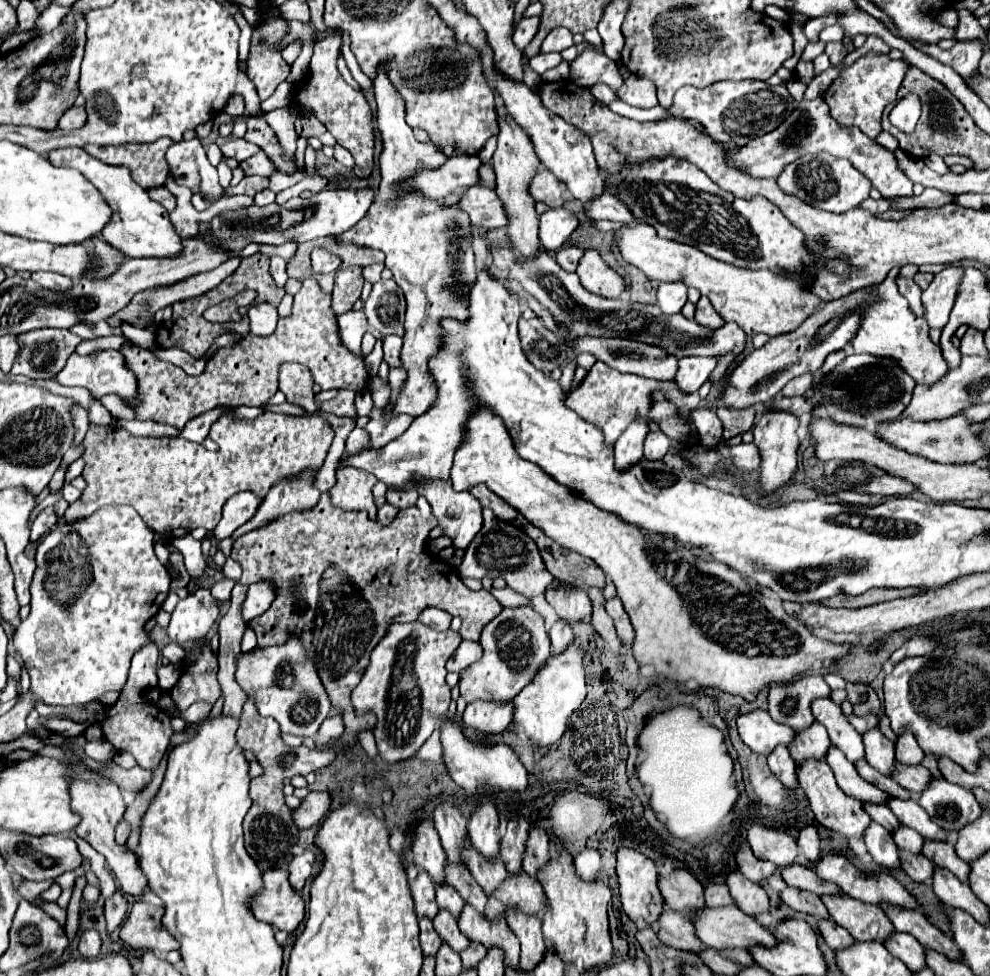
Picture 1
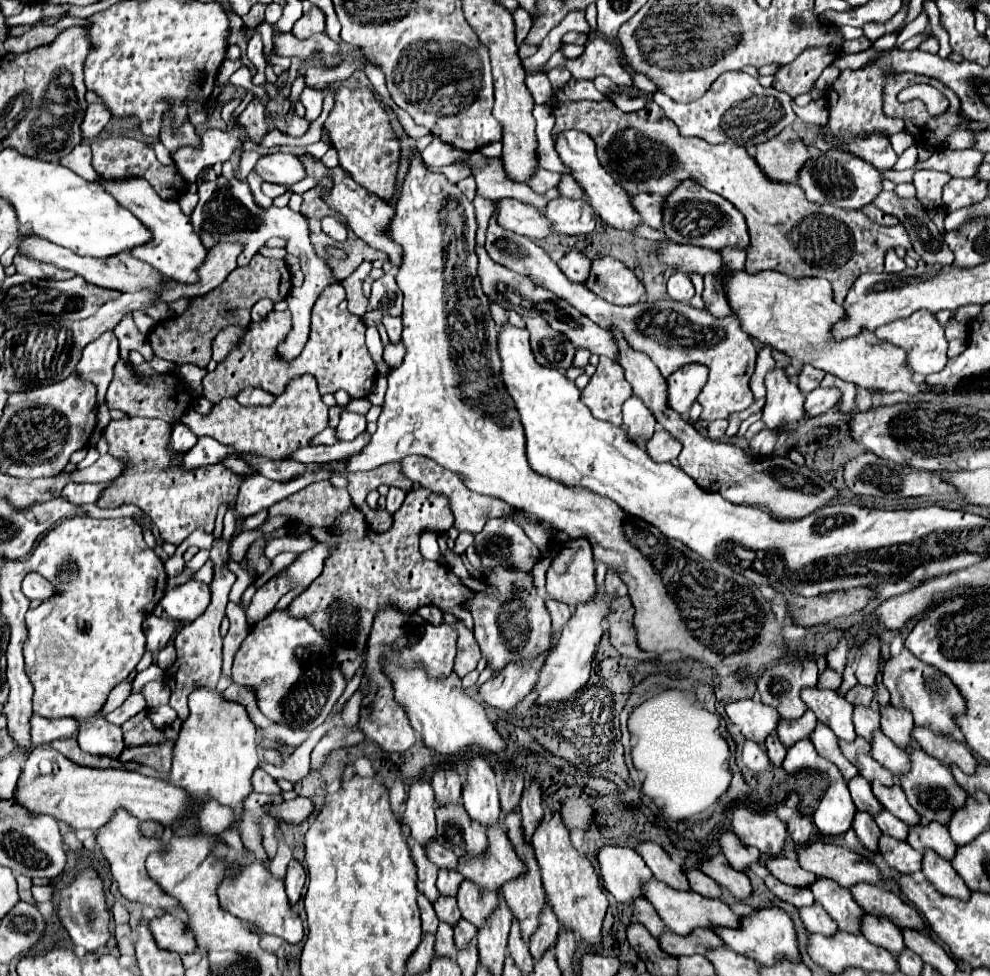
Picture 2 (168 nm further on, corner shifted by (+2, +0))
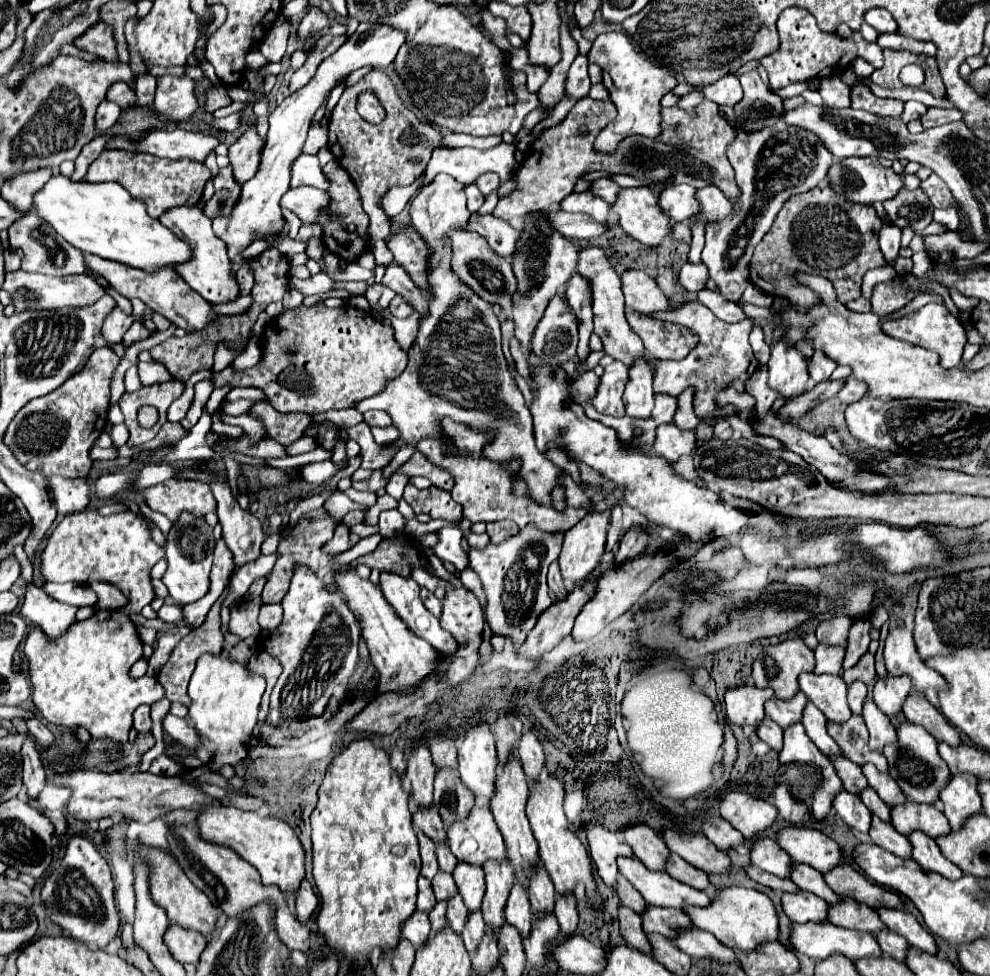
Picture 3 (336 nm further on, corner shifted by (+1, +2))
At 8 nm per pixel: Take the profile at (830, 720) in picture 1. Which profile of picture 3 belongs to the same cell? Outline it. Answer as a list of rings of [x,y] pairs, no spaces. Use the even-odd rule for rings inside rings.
[[[800,674],[800,690],[812,700],[822,714],[832,722],[844,722],[852,716],[846,704],[846,682],[840,676],[832,674]]]

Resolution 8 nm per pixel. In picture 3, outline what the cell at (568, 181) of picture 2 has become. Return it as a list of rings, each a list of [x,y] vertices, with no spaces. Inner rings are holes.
[[[602,178],[602,180],[594,180],[594,184],[592,184],[590,190],[596,192],[596,196],[600,196],[600,198],[608,200],[610,204],[614,204],[616,198],[618,198],[618,192],[620,192],[622,188],[620,188],[614,180],[610,180],[610,178]]]

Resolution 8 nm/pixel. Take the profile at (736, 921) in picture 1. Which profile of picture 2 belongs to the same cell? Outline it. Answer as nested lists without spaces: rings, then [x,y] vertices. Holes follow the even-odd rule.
[[[651,880],[649,884],[645,884],[645,898],[655,906],[655,910],[659,910],[659,916],[663,918],[663,922],[667,924],[667,928],[675,934],[687,936],[697,928],[717,928],[717,926],[725,926],[725,928],[741,928],[741,918],[737,914],[733,914],[733,910],[721,902],[721,900],[711,900],[711,898],[703,898],[697,892],[677,892],[673,888],[669,888],[663,882]]]

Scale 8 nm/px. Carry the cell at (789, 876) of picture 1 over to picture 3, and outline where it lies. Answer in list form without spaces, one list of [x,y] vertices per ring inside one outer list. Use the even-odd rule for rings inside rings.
[[[756,838],[750,850],[750,860],[754,866],[762,868],[764,872],[788,878],[790,856],[772,838]]]

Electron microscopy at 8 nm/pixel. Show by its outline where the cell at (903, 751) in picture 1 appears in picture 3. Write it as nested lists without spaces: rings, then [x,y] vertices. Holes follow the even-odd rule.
[[[886,676],[886,678],[878,678],[874,684],[874,702],[878,704],[878,708],[894,718],[900,714],[902,708],[902,700],[906,700],[908,692],[912,688],[912,680],[910,676]]]

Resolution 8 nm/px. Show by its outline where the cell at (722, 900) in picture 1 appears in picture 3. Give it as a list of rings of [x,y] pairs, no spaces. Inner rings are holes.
[[[670,854],[668,862],[666,862],[666,872],[670,876],[674,876],[676,880],[696,888],[696,890],[706,890],[710,886],[708,882],[708,874],[698,870],[696,866],[692,866],[690,862],[686,862],[684,858],[680,858],[678,854]]]

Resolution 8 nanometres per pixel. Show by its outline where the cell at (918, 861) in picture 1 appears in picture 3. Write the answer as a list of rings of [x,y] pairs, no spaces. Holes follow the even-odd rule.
[[[872,816],[872,826],[870,826],[870,838],[874,844],[882,846],[884,850],[900,856],[900,858],[910,858],[910,844],[908,838],[902,836],[900,832],[896,832],[896,828],[892,828],[890,822],[880,820],[878,816]]]

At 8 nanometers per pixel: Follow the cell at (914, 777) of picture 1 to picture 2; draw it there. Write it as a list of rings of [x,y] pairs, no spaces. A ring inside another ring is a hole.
[[[879,732],[875,736],[875,744],[873,744],[873,758],[885,766],[895,778],[901,778],[903,774],[907,774],[911,770],[911,762],[909,762],[909,754],[907,750],[901,750],[899,746],[895,746],[889,738],[885,738],[883,732]]]

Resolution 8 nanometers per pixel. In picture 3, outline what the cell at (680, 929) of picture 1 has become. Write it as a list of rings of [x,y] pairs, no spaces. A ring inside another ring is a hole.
[[[618,876],[618,880],[616,880],[616,894],[618,894],[618,898],[624,906],[632,908],[638,914],[644,912],[644,908],[646,908],[644,898],[640,896],[640,892],[628,880],[624,880],[624,876]]]

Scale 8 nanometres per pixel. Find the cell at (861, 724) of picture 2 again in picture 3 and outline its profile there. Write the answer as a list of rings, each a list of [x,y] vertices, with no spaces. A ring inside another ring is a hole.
[[[856,680],[848,686],[848,706],[854,714],[862,714],[862,704],[866,700],[866,684]]]

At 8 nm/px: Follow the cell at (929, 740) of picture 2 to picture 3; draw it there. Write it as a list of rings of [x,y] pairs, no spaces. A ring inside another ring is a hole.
[[[910,690],[902,704],[902,712],[912,724],[920,724],[922,728],[926,728],[938,742],[946,742],[950,746],[960,744],[960,734],[956,732],[956,728],[920,692]]]

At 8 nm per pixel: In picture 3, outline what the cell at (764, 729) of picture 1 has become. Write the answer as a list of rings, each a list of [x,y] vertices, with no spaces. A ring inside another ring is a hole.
[[[750,684],[738,686],[738,688],[728,688],[726,696],[724,696],[728,720],[738,726],[750,724],[756,728],[760,724],[760,720],[766,718],[764,702],[772,696],[774,696],[772,688],[756,688]]]

